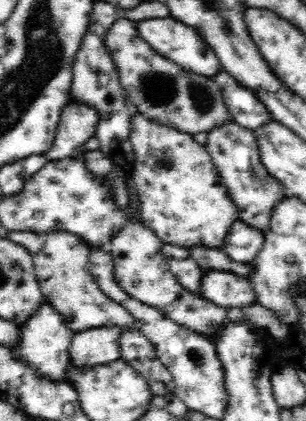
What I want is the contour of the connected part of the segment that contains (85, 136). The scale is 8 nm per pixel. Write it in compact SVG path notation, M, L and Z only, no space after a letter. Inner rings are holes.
M70 100L62 108L53 146L44 155L49 161L61 160L61 158L67 158L67 156L71 158L82 157L81 146L95 134L97 120L99 120L99 117L97 117L97 111L93 107Z

